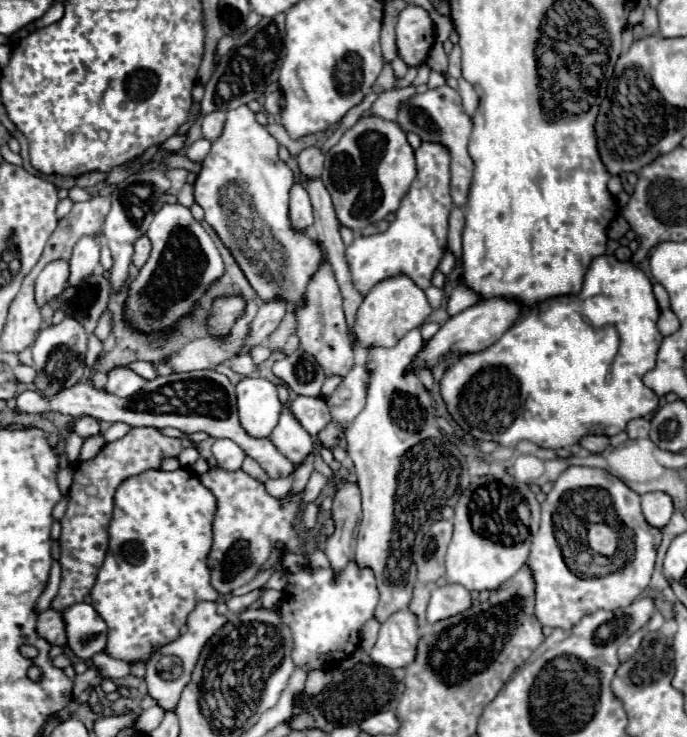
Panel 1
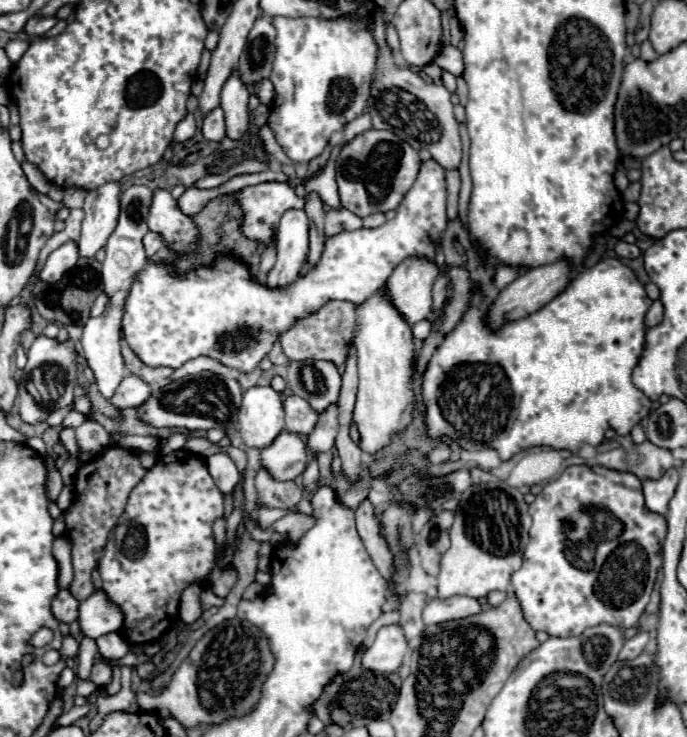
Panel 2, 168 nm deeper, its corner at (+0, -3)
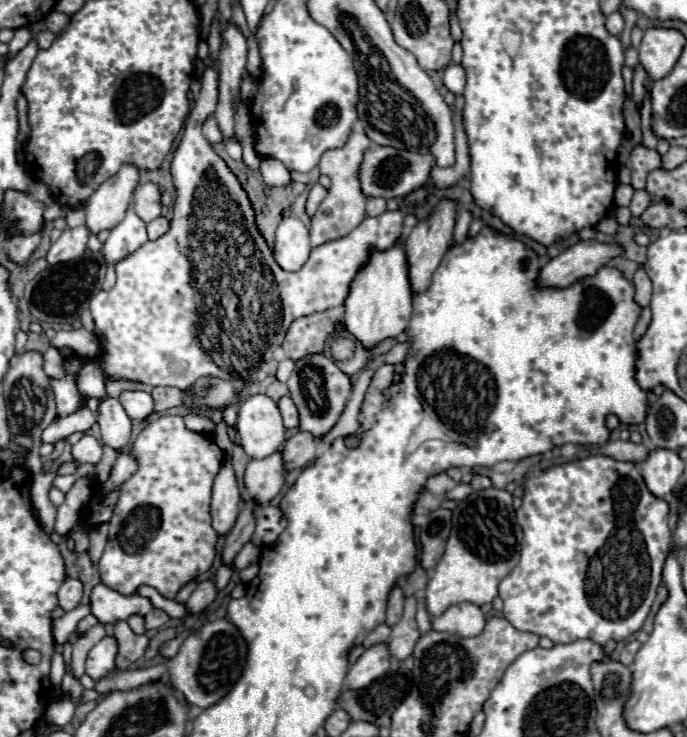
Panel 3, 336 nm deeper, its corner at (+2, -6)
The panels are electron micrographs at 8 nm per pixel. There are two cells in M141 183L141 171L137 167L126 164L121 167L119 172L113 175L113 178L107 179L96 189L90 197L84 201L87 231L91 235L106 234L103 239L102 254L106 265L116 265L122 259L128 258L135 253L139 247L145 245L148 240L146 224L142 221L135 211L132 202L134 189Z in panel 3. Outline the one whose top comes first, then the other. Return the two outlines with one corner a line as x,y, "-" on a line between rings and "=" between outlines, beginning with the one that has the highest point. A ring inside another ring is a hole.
126,164
113,178
107,179
84,201
87,231
91,235
107,234
125,218
134,189
141,183
141,171
=
133,202
127,208
125,218
111,229
103,239
102,254
106,265
116,265
128,258
148,240
146,224
135,211

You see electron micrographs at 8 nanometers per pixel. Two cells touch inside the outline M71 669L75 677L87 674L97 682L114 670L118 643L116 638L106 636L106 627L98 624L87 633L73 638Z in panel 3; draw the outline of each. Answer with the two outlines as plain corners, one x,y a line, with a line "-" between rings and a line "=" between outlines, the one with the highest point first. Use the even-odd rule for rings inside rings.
98,624
87,633
73,638
72,644
72,663
71,669
75,677
80,678
86,671
86,656
89,650
106,637
106,627
=
106,636
92,647
86,656
85,673
95,682
114,670
118,643
116,638

